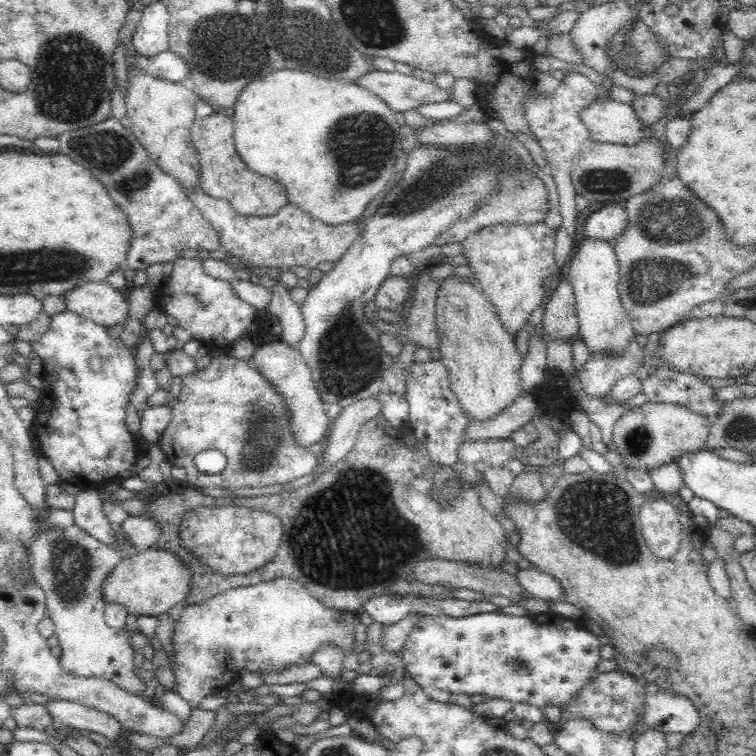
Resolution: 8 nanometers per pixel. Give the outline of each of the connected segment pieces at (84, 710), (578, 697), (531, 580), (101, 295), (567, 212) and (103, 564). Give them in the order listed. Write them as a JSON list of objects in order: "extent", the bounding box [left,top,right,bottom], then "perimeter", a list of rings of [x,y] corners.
[{"extent":[42,698,122,738],"perimeter":[[[48,698],[42,704],[50,713],[53,724],[70,727],[80,732],[97,732],[106,738],[116,738],[122,734],[122,724],[108,713],[84,706],[66,699]]]},{"extent":[560,667,645,733],"perimeter":[[[619,667],[600,672],[588,680],[576,694],[568,696],[564,704],[560,704],[560,722],[580,717],[602,733],[624,733],[637,720],[645,701],[644,680],[636,678]]]},{"extent":[514,568,564,600],"perimeter":[[[538,568],[520,569],[514,574],[514,577],[525,591],[542,600],[562,600],[562,596],[564,596],[558,581]]]},{"extent":[62,280,129,328],"perimeter":[[[108,280],[82,282],[62,297],[66,309],[100,326],[110,328],[118,322],[125,322],[129,315],[126,295],[116,290]]]},{"extent":[525,71,597,246],"perimeter":[[[568,71],[564,79],[559,82],[559,88],[550,95],[549,98],[543,98],[538,94],[525,100],[525,117],[532,129],[537,143],[544,149],[548,168],[551,169],[553,179],[557,186],[559,194],[559,210],[562,217],[562,225],[573,238],[574,246],[579,242],[576,238],[576,209],[575,186],[572,182],[571,174],[576,170],[581,156],[580,148],[582,141],[590,135],[586,125],[580,121],[578,112],[590,104],[592,98],[596,98],[597,87],[580,72]]]},{"extent":[31,526,148,696],"perimeter":[[[73,526],[38,534],[32,541],[31,566],[34,582],[44,591],[47,615],[54,624],[55,636],[58,637],[57,645],[60,647],[58,663],[66,671],[66,675],[106,679],[130,695],[142,696],[148,685],[146,678],[134,669],[134,649],[131,644],[131,633],[134,632],[125,627],[111,628],[106,624],[105,618],[106,600],[102,592],[103,584],[110,572],[121,562],[122,557],[123,554],[110,545],[100,542],[82,528]]]}]

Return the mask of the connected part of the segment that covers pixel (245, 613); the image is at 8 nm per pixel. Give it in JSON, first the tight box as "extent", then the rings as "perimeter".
{"extent":[173,577,355,711],"perimeter":[[[288,577],[262,581],[252,586],[230,588],[222,594],[195,605],[185,605],[180,620],[174,628],[173,673],[177,693],[189,702],[195,711],[201,700],[214,688],[228,687],[232,679],[238,679],[240,670],[250,672],[274,672],[284,670],[290,664],[310,662],[312,650],[324,644],[337,644],[346,653],[352,653],[355,624],[349,620],[337,620],[334,610],[326,607],[308,592],[297,580]]]}

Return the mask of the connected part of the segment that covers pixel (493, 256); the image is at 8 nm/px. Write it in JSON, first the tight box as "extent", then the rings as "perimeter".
{"extent":[461,219,557,335],"perimeter":[[[543,219],[534,224],[488,224],[461,242],[467,264],[478,278],[478,288],[494,305],[496,314],[512,335],[527,325],[530,314],[543,306],[548,297],[549,284],[557,272],[556,235]]]}

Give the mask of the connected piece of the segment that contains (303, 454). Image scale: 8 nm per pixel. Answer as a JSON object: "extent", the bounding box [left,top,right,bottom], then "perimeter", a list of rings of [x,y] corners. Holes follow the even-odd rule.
{"extent":[159,355,319,490],"perimeter":[[[219,355],[211,358],[210,364],[203,369],[197,368],[192,374],[181,377],[182,388],[177,396],[176,403],[171,406],[172,420],[162,433],[159,446],[163,450],[165,460],[172,466],[186,468],[189,487],[208,489],[209,486],[220,489],[239,490],[244,486],[282,485],[291,480],[310,474],[318,464],[319,451],[303,448],[297,444],[296,437],[291,431],[289,421],[290,411],[286,401],[277,388],[260,374],[250,360],[243,360],[234,355]],[[215,448],[226,455],[227,465],[220,474],[206,474],[196,468],[194,456],[202,450]]]}

